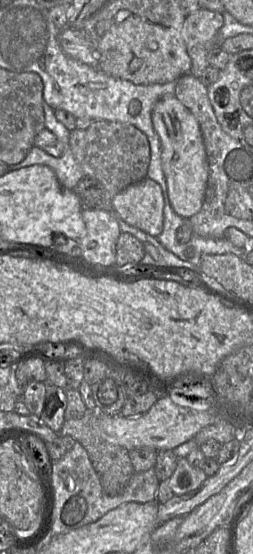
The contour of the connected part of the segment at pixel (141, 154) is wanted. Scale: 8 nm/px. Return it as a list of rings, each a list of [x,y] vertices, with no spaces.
[[[93,121],[87,129],[71,131],[69,145],[84,175],[97,179],[111,197],[147,177],[151,158],[150,144],[147,136],[132,124]]]

